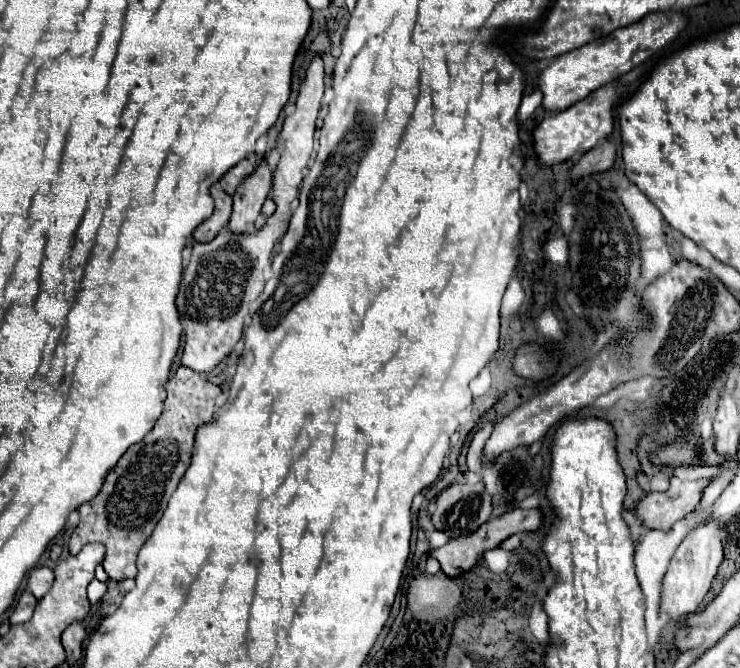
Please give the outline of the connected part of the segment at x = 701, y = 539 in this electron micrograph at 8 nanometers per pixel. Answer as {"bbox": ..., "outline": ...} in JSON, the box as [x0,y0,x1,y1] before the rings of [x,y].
{"bbox":[660,521,724,621],"outline":[[[714,521],[708,525],[700,525],[700,527],[692,529],[686,535],[686,539],[678,545],[678,549],[674,551],[674,557],[668,565],[666,575],[664,575],[660,609],[676,621],[682,621],[686,615],[690,615],[698,609],[698,605],[702,603],[704,595],[710,589],[712,579],[716,577],[718,565],[722,563],[722,557],[724,557],[722,555],[722,543],[720,543],[716,533],[718,533],[718,525]]]}

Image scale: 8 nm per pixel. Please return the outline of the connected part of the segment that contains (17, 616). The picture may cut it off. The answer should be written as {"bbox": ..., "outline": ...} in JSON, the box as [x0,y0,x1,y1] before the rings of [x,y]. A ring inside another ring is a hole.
{"bbox":[10,591,36,625],"outline":[[[24,591],[20,595],[20,599],[18,599],[18,603],[12,609],[10,623],[12,625],[20,625],[20,623],[30,621],[32,619],[32,613],[34,613],[34,607],[36,607],[36,597],[30,591]]]}

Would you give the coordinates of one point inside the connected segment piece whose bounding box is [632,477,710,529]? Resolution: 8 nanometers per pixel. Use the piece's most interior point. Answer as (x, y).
(658, 510)

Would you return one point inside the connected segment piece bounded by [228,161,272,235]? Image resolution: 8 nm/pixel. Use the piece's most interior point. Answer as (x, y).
(251, 194)

